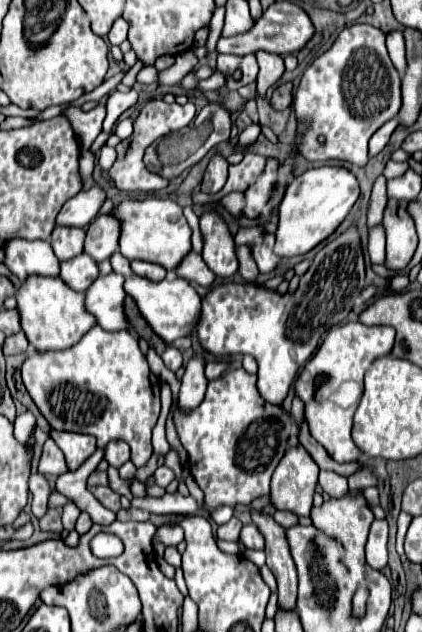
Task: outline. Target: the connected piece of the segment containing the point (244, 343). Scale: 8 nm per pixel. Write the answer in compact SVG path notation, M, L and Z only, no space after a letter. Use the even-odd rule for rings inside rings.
M352 226L316 254L294 294L268 292L252 284L212 288L202 300L202 316L194 332L198 334L202 348L212 354L254 356L258 362L256 388L260 396L274 406L282 406L296 374L314 356L326 332L344 322L350 314L360 296L360 288L364 288L364 256L358 232Z

